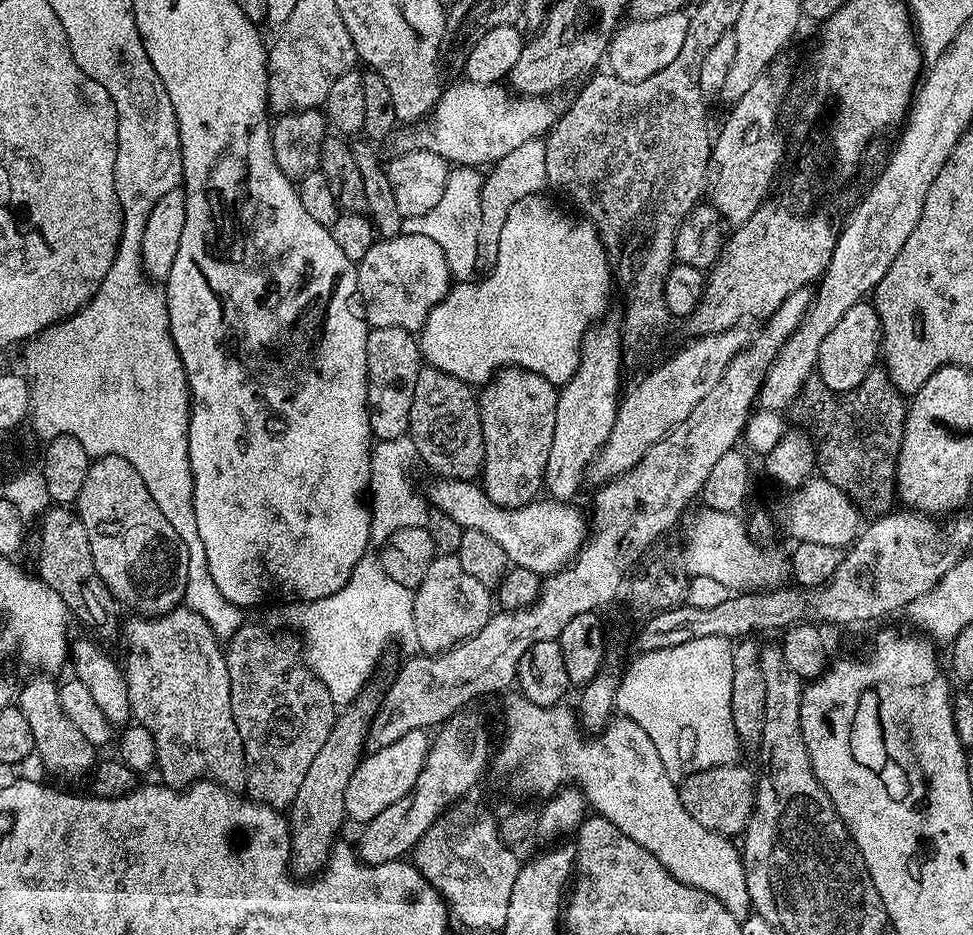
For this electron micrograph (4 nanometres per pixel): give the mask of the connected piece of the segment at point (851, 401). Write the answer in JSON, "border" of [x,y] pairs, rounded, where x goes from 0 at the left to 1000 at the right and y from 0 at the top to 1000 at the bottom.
{"border":[[[896,394],[883,413],[873,419],[853,417],[837,400],[816,426],[812,444],[818,452],[815,455],[829,459],[841,476],[841,505],[846,512],[868,526],[889,553],[899,554],[918,547],[923,535],[921,491],[929,467],[933,432],[917,412],[912,394]]]}

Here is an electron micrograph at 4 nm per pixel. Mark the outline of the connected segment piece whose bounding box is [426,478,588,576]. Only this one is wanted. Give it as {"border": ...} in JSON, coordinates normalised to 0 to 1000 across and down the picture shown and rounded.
{"border":[[[455,511],[447,514],[449,518],[438,526],[439,534],[443,542],[454,545],[454,550],[459,550],[461,554],[467,554],[471,563],[477,566],[493,567],[501,571],[516,588],[520,589],[520,595],[525,604],[529,606],[547,610],[556,616],[567,616],[575,613],[587,602],[589,596],[596,590],[597,585],[603,579],[604,556],[603,553],[592,543],[589,538],[566,533],[553,533],[544,539],[539,539],[532,543],[514,542],[497,526],[492,517],[481,513],[457,513]]]}

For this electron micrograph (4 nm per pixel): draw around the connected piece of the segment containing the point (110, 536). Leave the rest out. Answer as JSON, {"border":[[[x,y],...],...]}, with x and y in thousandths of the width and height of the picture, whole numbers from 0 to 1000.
{"border":[[[98,489],[90,497],[88,517],[84,520],[84,528],[80,528],[76,543],[88,567],[88,575],[92,575],[97,610],[101,610],[101,618],[105,618],[120,647],[128,646],[129,649],[137,650],[137,656],[145,659],[165,659],[186,649],[193,604],[191,584],[187,584],[187,575],[179,571],[179,563],[175,563],[166,545],[162,545],[162,537],[154,533],[154,524],[150,524],[146,507],[142,507],[142,503],[138,503],[138,498],[129,494],[129,490]]]}

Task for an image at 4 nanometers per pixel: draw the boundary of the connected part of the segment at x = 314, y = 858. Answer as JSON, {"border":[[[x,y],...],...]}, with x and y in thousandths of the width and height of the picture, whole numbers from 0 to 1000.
{"border":[[[375,735],[346,765],[339,789],[335,789],[331,802],[323,806],[323,815],[319,815],[319,824],[314,824],[314,833],[310,835],[310,841],[306,841],[306,849],[302,849],[300,861],[294,865],[300,906],[298,932],[305,939],[317,939],[328,934],[337,922],[341,904],[346,902],[348,894],[345,893],[349,884],[356,881],[356,841],[360,841],[360,832],[371,815],[378,791],[378,778],[388,759],[393,743],[390,735],[382,735]]]}

